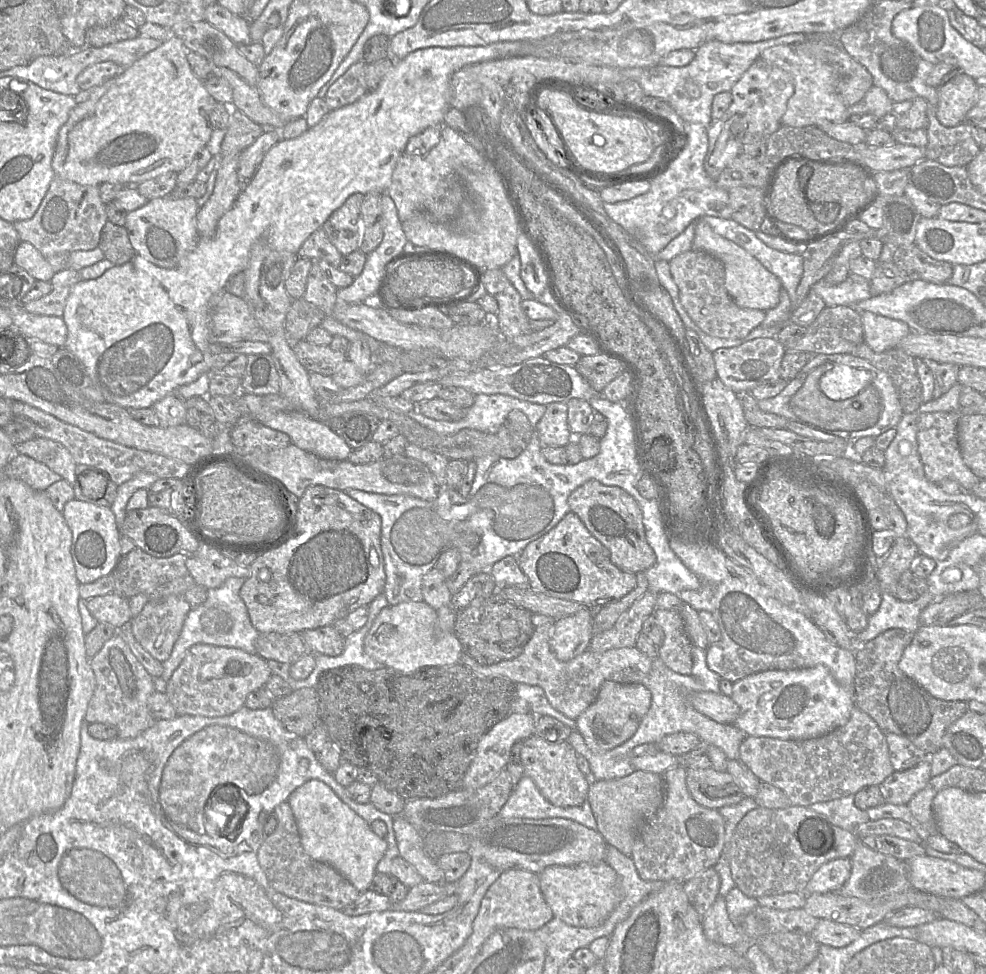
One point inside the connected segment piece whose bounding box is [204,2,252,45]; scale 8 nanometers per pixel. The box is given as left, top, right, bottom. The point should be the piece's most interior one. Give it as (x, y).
(236, 27)

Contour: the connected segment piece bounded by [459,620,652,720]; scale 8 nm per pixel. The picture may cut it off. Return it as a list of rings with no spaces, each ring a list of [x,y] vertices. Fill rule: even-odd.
[[[554,621],[536,627],[523,652],[514,659],[485,666],[463,652],[459,663],[470,668],[479,677],[504,677],[517,684],[541,687],[551,706],[572,720],[576,720],[595,701],[605,681],[641,683],[649,674],[652,659],[635,646],[605,652],[586,650],[572,660],[565,662],[558,660],[550,646]]]

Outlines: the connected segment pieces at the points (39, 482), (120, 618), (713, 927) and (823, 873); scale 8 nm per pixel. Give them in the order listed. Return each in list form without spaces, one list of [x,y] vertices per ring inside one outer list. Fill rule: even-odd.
[[[17,454],[10,460],[3,474],[5,477],[23,481],[38,491],[44,491],[62,479],[45,464],[22,454]]]
[[[116,592],[90,598],[86,606],[98,622],[109,623],[115,628],[120,628],[132,619],[129,599]]]
[[[718,896],[702,920],[703,932],[712,942],[731,946],[744,939],[741,930],[729,918],[725,897]]]
[[[839,858],[823,864],[808,882],[804,894],[837,893],[850,877],[850,858]]]

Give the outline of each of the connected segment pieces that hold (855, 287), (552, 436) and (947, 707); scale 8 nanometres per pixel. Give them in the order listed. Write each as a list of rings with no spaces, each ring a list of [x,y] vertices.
[[[852,273],[836,285],[821,279],[812,286],[812,291],[821,297],[828,307],[854,307],[856,303],[871,297],[870,281]]]
[[[555,402],[546,405],[546,410],[536,425],[542,447],[565,447],[574,437],[567,422],[567,405]]]
[[[894,628],[864,644],[858,645],[856,641],[854,701],[856,707],[867,713],[885,734],[903,736],[931,756],[943,747],[943,737],[948,727],[968,711],[968,703],[935,698],[899,669],[898,663],[914,634]]]

